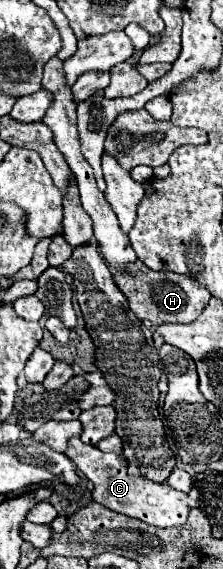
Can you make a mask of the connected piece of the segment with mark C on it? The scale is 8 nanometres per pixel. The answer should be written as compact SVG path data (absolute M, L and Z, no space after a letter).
M83 444L83 456L87 456L87 460L75 460L75 464L93 482L93 500L113 512L121 512L143 522L153 522L159 528L171 528L183 526L187 522L187 512L201 505L201 502L198 502L200 500L189 498L185 492L179 492L167 484L151 482L141 474L135 474L117 454L105 454L95 446Z

